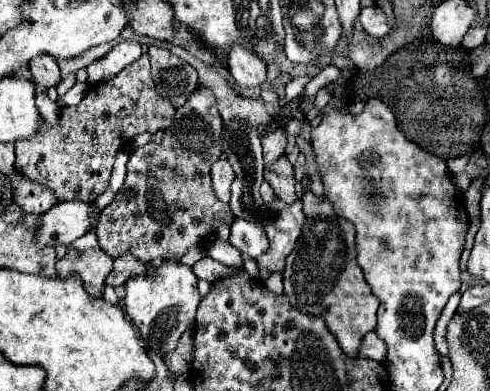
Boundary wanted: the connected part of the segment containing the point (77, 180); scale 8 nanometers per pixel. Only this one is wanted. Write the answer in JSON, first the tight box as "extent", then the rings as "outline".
{"extent":[16,53,174,203],"outline":[[[144,53],[110,81],[92,85],[78,105],[64,107],[58,127],[50,127],[42,121],[44,125],[32,139],[18,141],[16,169],[20,169],[26,179],[52,189],[58,201],[76,199],[94,203],[96,197],[108,189],[114,157],[122,145],[140,133],[166,129],[172,121],[174,107],[156,93],[150,77],[150,59]]]}

